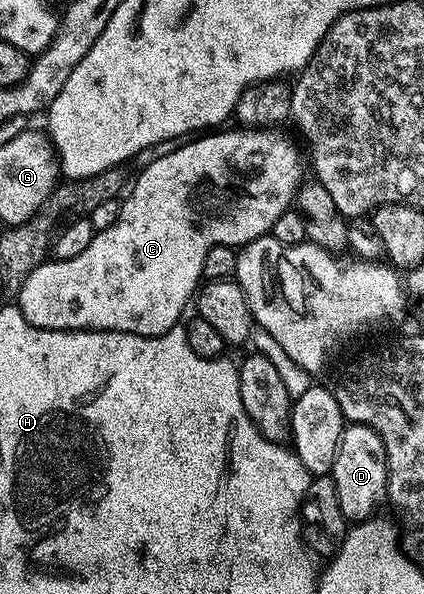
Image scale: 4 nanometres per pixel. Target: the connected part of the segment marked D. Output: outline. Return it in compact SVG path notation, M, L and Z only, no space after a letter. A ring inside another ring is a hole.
M345 424L330 475L338 491L342 515L352 523L367 521L379 510L376 508L379 507L380 500L385 500L388 491L386 447L382 447L380 436L369 425Z

